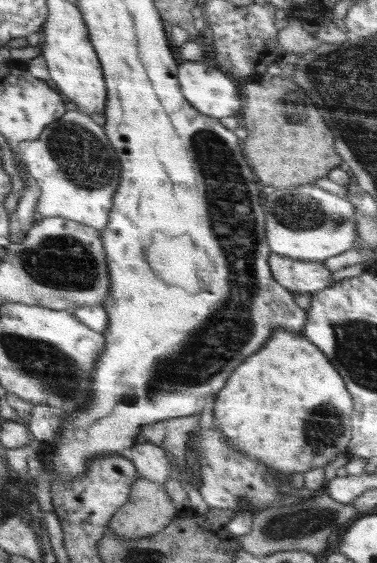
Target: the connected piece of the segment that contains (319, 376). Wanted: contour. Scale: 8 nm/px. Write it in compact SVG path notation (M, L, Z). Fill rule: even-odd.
M275 331L257 355L251 355L241 363L227 379L225 387L217 393L213 409L217 429L229 441L229 445L256 458L275 473L305 473L309 469L325 467L349 445L352 436L353 398L343 378L319 347L303 334Z

